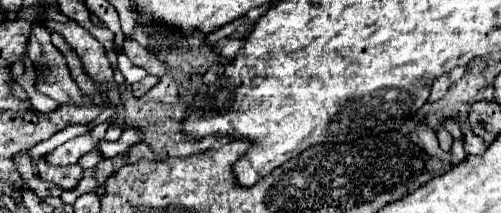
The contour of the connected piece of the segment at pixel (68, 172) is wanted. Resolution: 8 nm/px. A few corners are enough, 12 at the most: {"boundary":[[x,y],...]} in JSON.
{"boundary":[[44,157],[38,161],[40,177],[74,189],[80,181],[80,165],[50,167]]}

